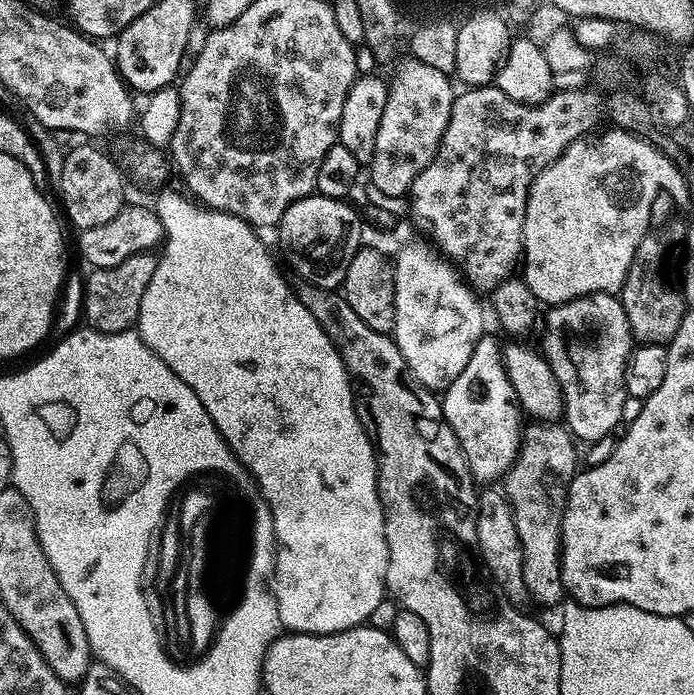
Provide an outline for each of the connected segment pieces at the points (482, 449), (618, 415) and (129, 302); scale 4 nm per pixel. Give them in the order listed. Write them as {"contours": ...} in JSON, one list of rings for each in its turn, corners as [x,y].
{"contours":[[[[485,334],[476,343],[470,362],[466,362],[466,370],[454,378],[452,385],[443,389],[442,415],[462,446],[473,481],[499,481],[520,453],[522,413],[516,403],[514,386],[510,386],[510,378],[504,369],[501,341],[496,341],[492,334]]],[[[595,292],[549,307],[547,312],[542,355],[554,370],[554,378],[558,378],[564,399],[563,419],[569,433],[583,442],[613,435],[615,428],[621,427],[624,403],[630,400],[625,377],[634,351],[623,302],[611,292]]],[[[141,252],[118,266],[92,268],[84,284],[84,316],[87,327],[96,332],[127,332],[139,321],[142,294],[150,278],[154,278],[157,257],[152,252]]]]}

